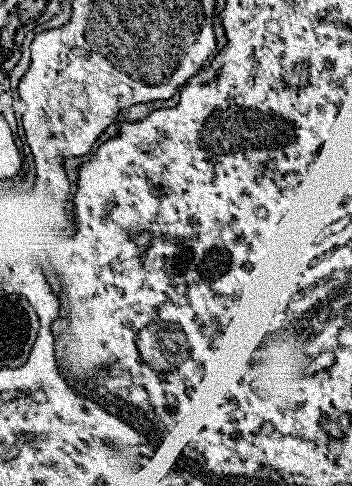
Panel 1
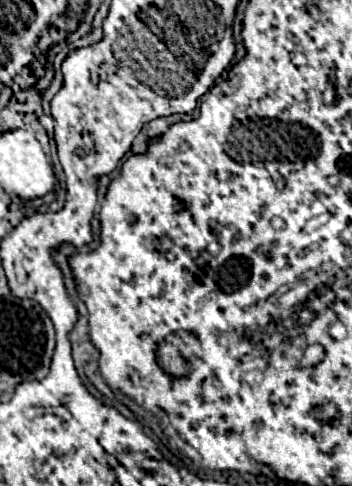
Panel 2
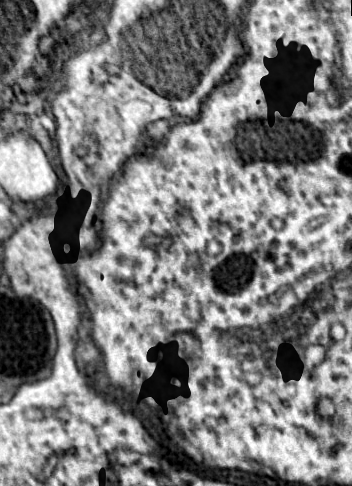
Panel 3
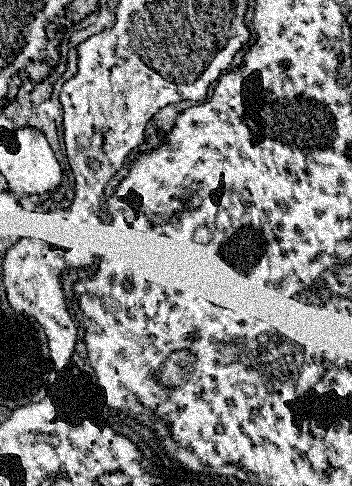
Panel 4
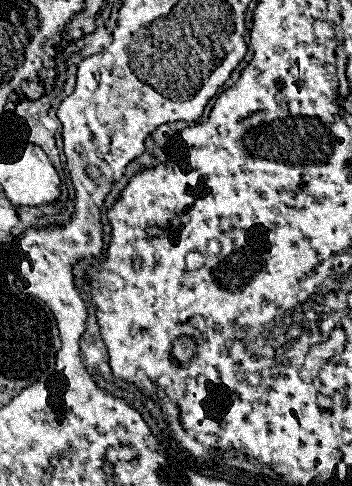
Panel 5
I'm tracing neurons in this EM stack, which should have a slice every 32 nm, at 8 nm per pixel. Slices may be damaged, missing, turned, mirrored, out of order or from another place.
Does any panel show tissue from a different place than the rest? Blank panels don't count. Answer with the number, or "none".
none

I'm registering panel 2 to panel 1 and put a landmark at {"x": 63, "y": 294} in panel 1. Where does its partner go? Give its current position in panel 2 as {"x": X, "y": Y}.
{"x": 78, "y": 303}

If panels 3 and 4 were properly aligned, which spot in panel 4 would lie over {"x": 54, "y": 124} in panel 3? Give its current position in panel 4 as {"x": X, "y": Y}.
{"x": 58, "y": 111}

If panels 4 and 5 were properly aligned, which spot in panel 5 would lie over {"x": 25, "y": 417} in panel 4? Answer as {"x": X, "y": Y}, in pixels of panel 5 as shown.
{"x": 33, "y": 394}

